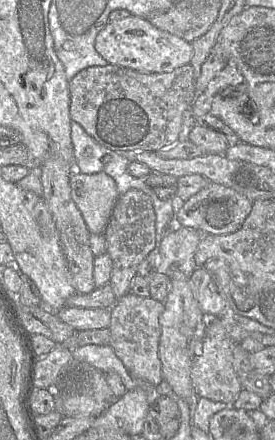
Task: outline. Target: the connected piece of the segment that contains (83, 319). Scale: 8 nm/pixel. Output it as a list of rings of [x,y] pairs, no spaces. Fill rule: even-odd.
[[[65,306],[55,312],[57,317],[76,331],[108,328],[111,311],[107,308],[79,308]]]

